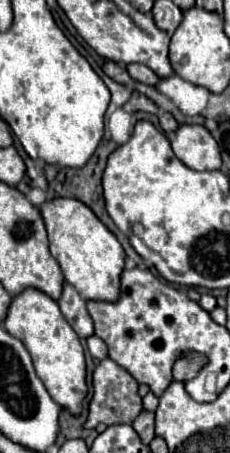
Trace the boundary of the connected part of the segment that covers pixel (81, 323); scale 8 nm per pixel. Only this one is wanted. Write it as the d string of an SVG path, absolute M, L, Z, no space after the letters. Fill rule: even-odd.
M63 282L63 292L57 302L59 302L63 316L67 318L71 328L81 338L87 338L93 334L93 322L91 322L87 308L85 308L85 300L79 296L79 292L69 282Z

